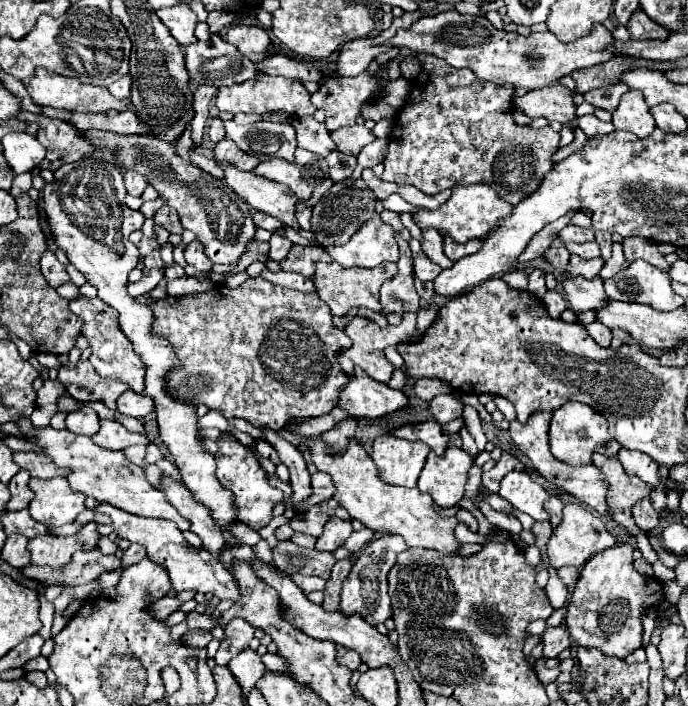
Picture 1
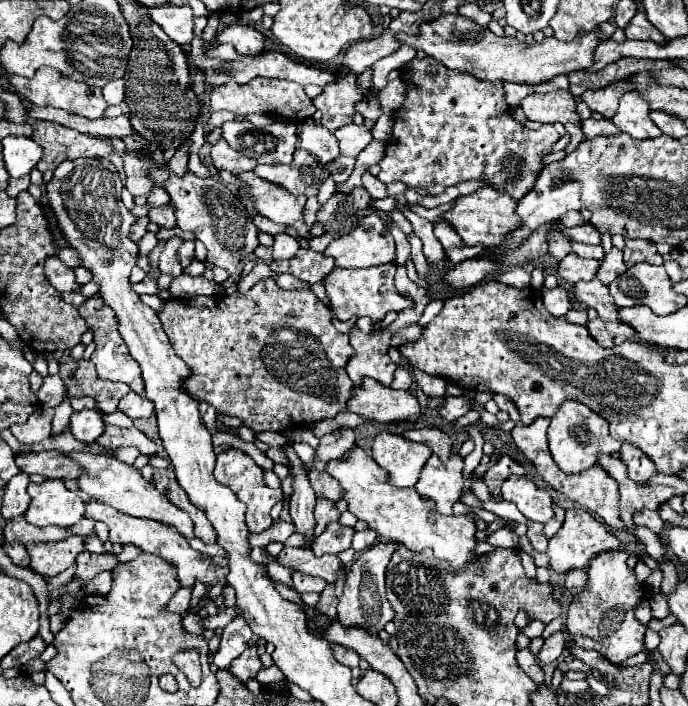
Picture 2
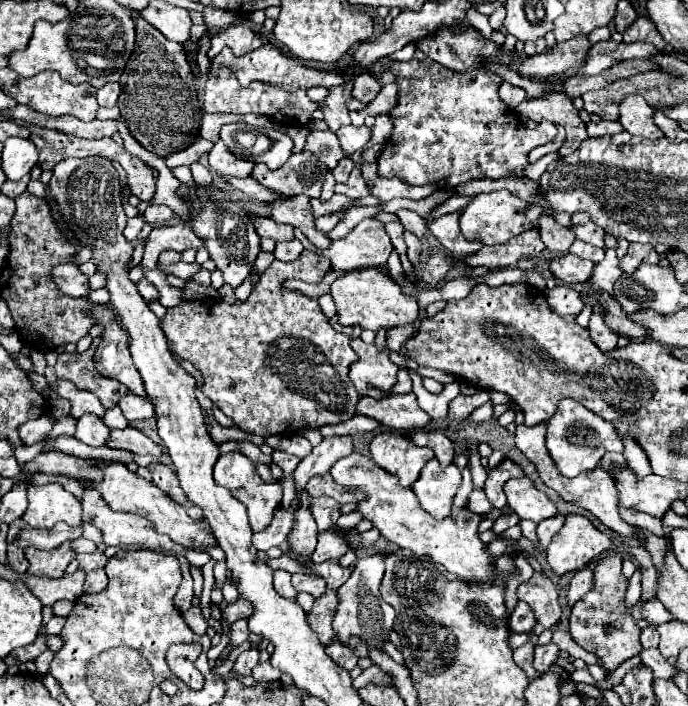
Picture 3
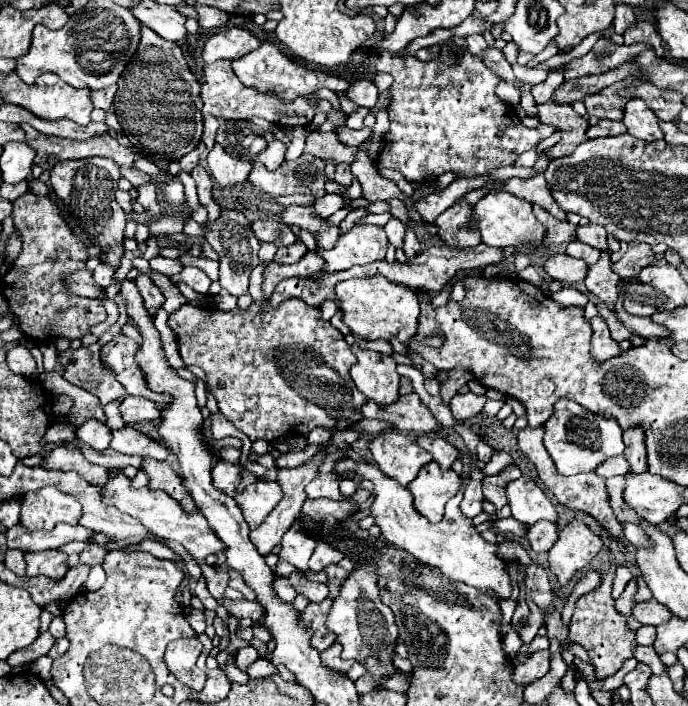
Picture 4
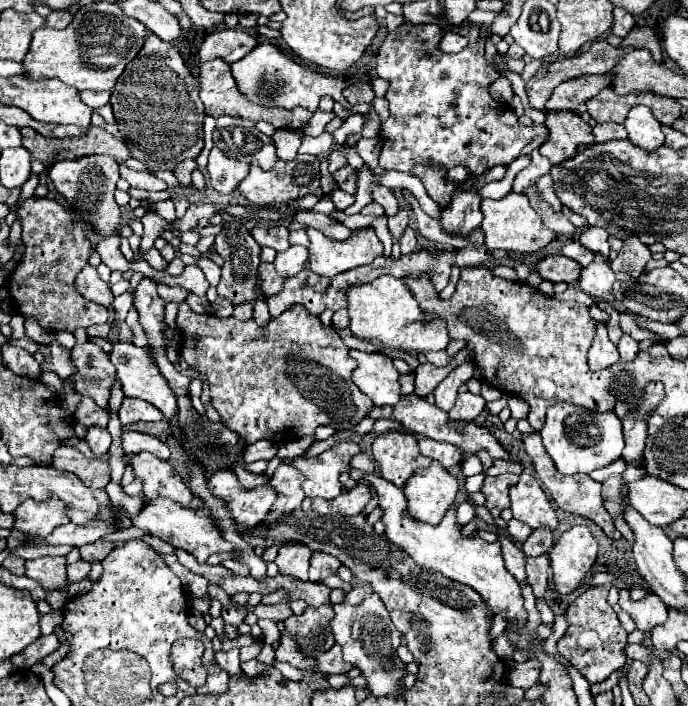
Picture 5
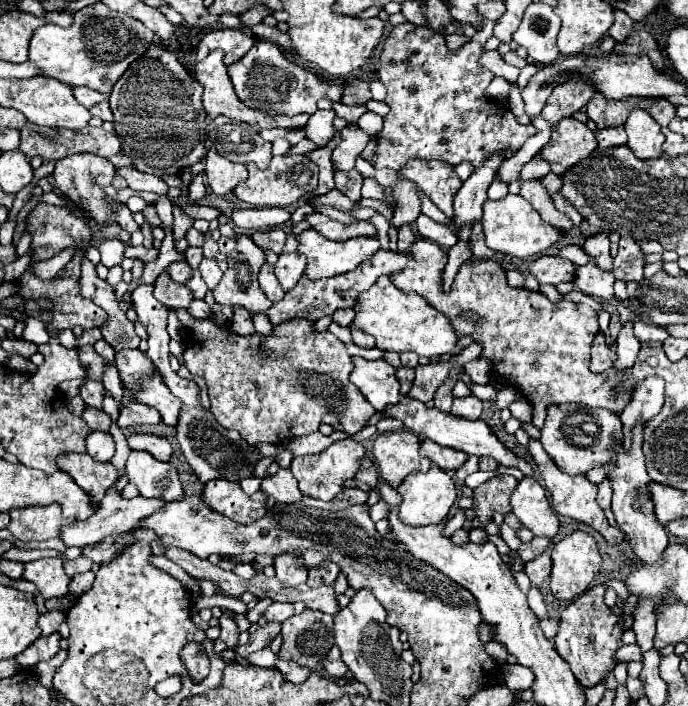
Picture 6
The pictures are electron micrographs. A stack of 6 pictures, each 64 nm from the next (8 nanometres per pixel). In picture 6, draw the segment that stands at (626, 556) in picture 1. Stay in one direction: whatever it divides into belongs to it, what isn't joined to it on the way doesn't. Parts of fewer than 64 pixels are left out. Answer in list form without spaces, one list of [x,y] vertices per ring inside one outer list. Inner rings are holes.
[[[598,584],[586,590],[586,594],[580,594],[578,598],[574,598],[574,602],[570,602],[570,606],[564,608],[560,618],[560,630],[554,638],[556,652],[570,664],[574,676],[586,688],[596,686],[606,678],[608,672],[616,668],[614,654],[624,634],[618,622],[618,616],[612,612],[612,608],[604,604],[604,590],[606,586]]]

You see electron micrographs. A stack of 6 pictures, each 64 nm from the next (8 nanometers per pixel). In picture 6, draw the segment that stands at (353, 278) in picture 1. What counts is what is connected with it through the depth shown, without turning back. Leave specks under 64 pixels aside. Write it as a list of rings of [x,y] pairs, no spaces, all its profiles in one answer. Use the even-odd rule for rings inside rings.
[[[390,276],[378,278],[378,282],[370,290],[362,292],[356,298],[354,312],[354,326],[374,336],[376,348],[392,352],[412,350],[418,356],[442,356],[446,352],[460,352],[460,348],[456,348],[456,334],[450,326],[450,320],[428,306],[418,294],[402,292],[398,286],[394,286]]]

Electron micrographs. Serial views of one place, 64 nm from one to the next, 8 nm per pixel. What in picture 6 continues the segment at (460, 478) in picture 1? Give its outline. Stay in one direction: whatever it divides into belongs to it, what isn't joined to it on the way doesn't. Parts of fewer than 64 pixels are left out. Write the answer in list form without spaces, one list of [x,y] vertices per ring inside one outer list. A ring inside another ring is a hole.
[[[434,464],[430,466],[428,472],[408,474],[406,480],[402,482],[402,486],[398,486],[398,492],[402,494],[402,504],[400,504],[398,516],[404,524],[410,524],[410,526],[440,524],[448,516],[448,512],[456,500],[454,480],[440,466],[434,466]]]

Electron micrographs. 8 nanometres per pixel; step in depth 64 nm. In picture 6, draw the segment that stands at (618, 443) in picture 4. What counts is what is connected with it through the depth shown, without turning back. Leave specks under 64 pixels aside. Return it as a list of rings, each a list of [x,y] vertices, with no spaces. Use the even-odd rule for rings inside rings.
[[[554,404],[548,408],[546,422],[542,426],[542,444],[556,466],[566,474],[586,474],[594,466],[610,462],[610,450],[616,446],[614,438],[622,438],[622,422],[610,410],[594,410],[578,404]]]

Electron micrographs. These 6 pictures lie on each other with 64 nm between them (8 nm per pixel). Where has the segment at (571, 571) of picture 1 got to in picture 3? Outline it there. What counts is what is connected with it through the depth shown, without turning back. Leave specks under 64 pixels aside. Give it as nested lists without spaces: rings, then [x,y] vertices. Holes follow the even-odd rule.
[[[584,568],[572,576],[568,584],[568,606],[574,606],[574,602],[578,602],[592,588],[592,578],[590,568]]]

